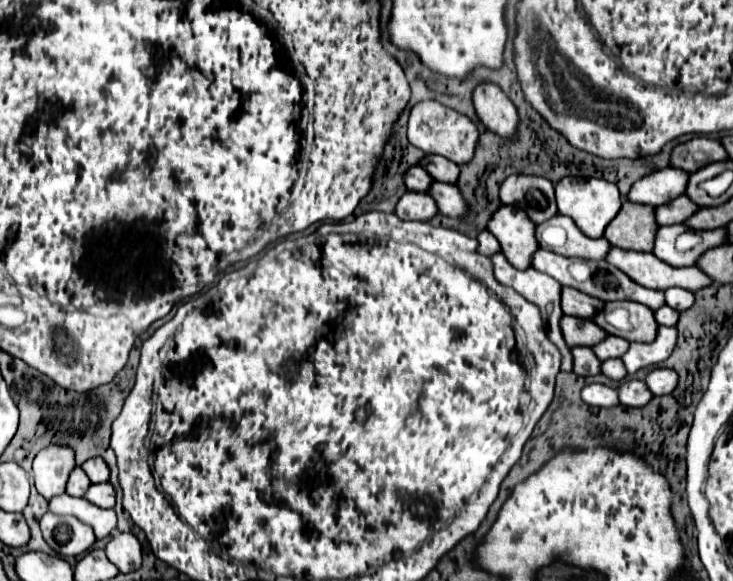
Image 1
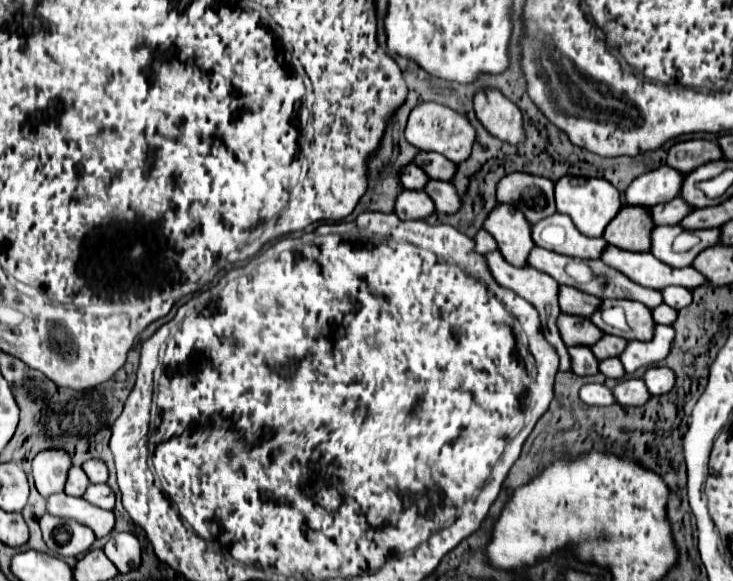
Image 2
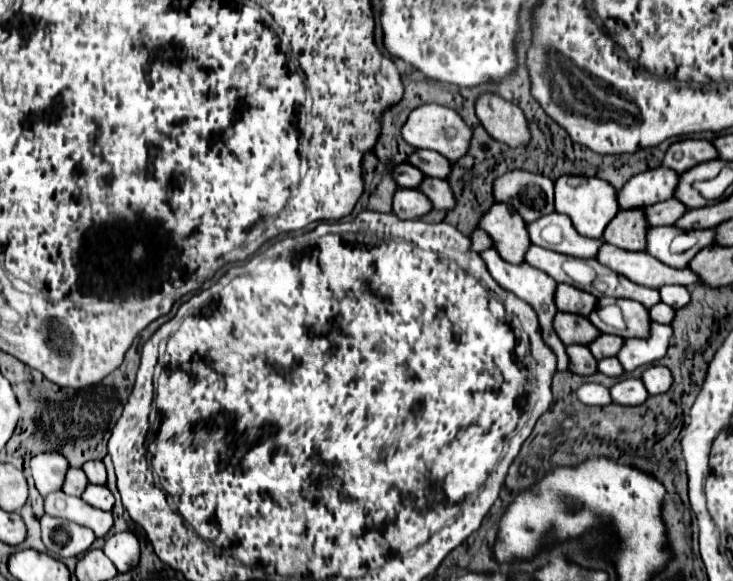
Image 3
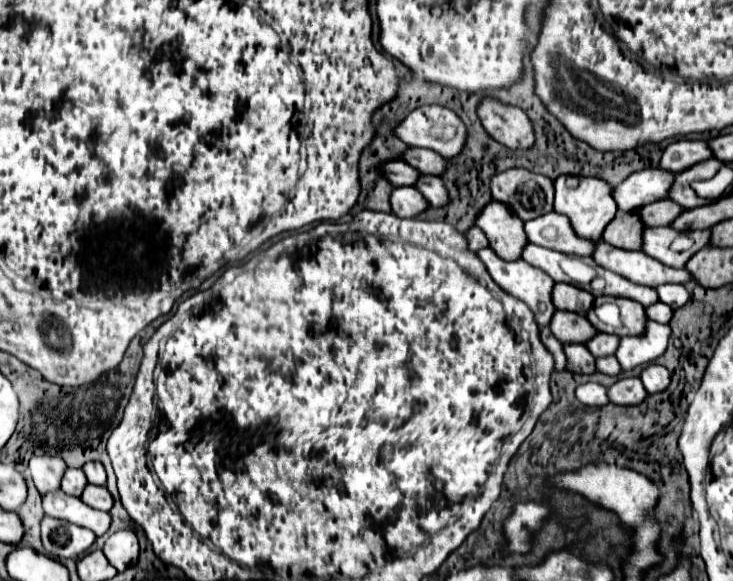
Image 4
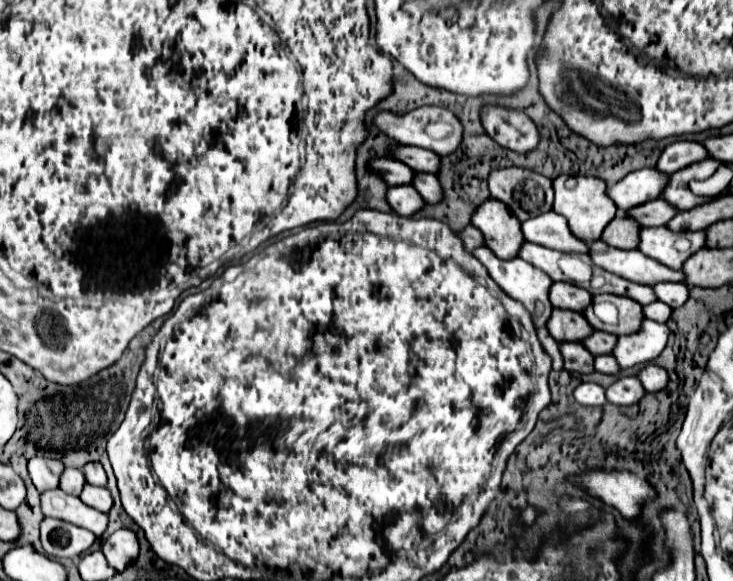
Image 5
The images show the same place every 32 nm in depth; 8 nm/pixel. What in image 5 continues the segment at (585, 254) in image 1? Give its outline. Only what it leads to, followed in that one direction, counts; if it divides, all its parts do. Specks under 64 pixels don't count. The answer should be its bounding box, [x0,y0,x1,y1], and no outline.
[522,212,588,254]

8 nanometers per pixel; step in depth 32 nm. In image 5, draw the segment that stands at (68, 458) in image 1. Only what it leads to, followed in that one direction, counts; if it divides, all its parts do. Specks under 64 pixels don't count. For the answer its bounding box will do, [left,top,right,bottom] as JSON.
[28,456,64,492]

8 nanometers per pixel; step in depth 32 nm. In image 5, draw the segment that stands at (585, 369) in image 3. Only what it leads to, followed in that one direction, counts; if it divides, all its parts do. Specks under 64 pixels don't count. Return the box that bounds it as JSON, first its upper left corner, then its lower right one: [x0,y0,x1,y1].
[560,342,594,374]

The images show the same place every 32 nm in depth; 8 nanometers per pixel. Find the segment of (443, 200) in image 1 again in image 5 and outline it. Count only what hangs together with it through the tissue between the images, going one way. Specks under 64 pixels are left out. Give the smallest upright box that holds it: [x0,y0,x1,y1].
[412,172,444,204]

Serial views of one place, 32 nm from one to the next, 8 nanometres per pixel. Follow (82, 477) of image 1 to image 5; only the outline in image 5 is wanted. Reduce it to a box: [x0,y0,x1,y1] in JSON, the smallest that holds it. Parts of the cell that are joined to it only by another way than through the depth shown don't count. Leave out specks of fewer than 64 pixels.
[60,468,86,496]

